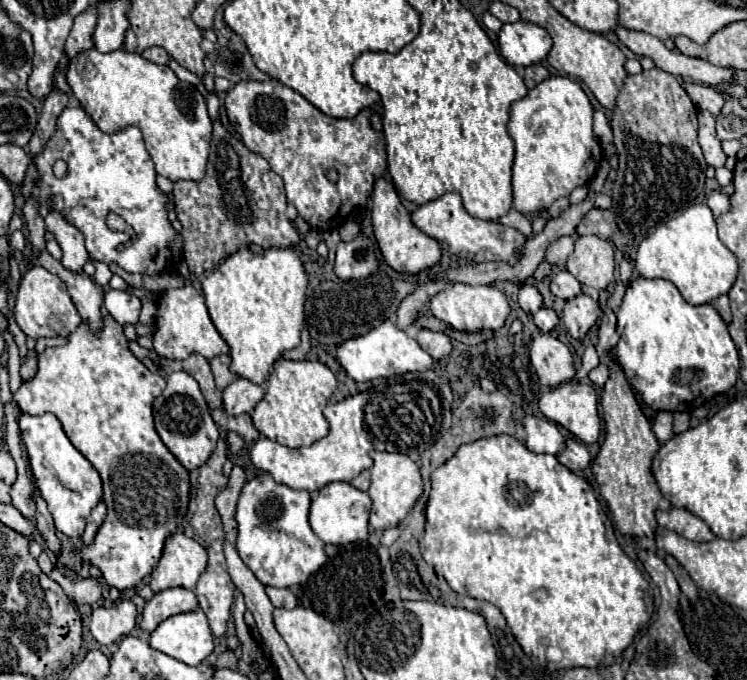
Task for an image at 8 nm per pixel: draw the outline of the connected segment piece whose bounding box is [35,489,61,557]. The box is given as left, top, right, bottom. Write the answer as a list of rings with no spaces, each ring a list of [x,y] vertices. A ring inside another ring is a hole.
[[[35,489],[35,501],[37,501],[37,519],[35,519],[37,521],[37,529],[43,535],[45,545],[51,549],[51,553],[55,557],[59,557],[59,553],[61,553],[61,541],[57,537],[57,529],[55,529],[53,517],[47,511],[47,503],[41,499],[41,495],[39,495],[37,489]]]

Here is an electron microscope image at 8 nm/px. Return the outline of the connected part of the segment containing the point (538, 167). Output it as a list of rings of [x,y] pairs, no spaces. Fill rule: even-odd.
[[[549,77],[511,105],[509,135],[515,141],[513,209],[539,215],[575,187],[587,185],[603,157],[593,135],[593,107],[579,83],[569,77]]]

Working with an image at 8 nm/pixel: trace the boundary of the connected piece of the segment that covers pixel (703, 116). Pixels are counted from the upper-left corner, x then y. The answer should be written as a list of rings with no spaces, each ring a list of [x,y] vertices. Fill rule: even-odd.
[[[699,111],[699,145],[703,149],[707,165],[719,169],[725,165],[727,155],[721,149],[721,141],[715,135],[715,117],[709,111]]]

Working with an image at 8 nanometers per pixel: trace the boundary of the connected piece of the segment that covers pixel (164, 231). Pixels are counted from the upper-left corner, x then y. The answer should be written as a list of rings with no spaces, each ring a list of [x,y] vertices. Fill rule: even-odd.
[[[71,105],[59,115],[53,141],[49,141],[45,151],[31,163],[21,187],[23,195],[37,195],[41,203],[51,197],[51,207],[61,211],[83,231],[91,257],[103,263],[117,263],[129,273],[153,277],[165,269],[173,269],[181,279],[189,279],[191,271],[183,257],[183,237],[167,219],[167,195],[157,189],[155,177],[155,165],[147,155],[143,135],[137,127],[107,135],[93,123],[83,107]],[[57,159],[69,165],[69,173],[63,179],[53,175],[53,163]],[[33,179],[37,179],[37,187],[33,187]],[[109,211],[121,215],[137,233],[137,239],[125,251],[117,251],[117,245],[129,237],[107,227],[105,217]]]

